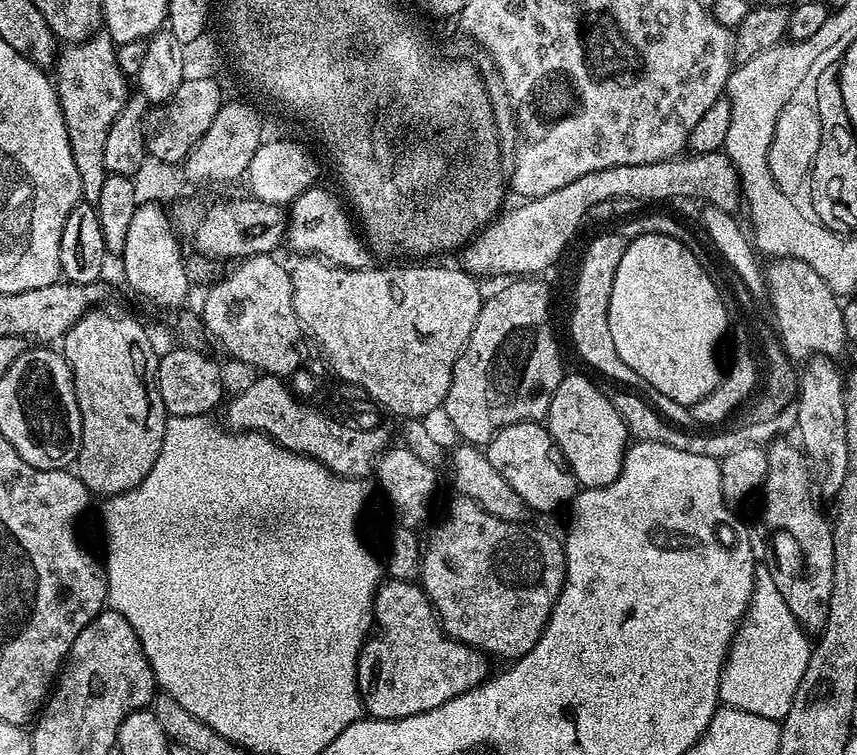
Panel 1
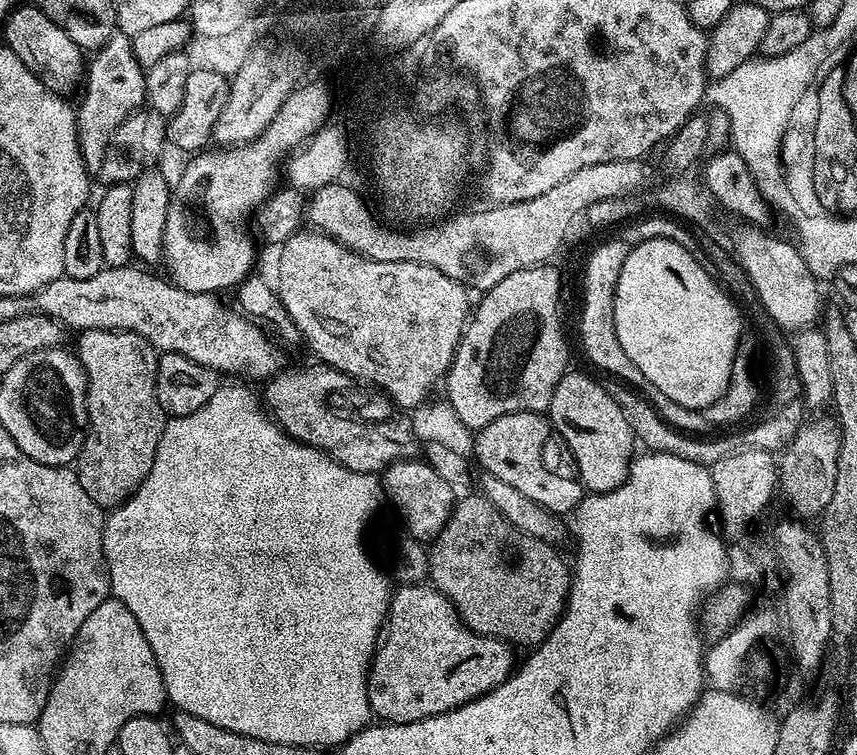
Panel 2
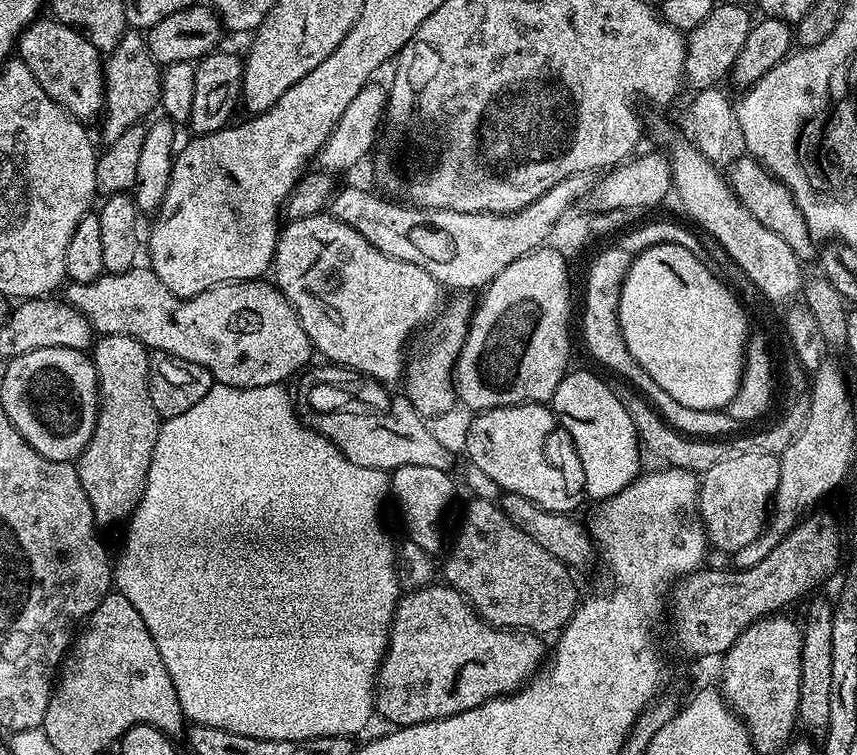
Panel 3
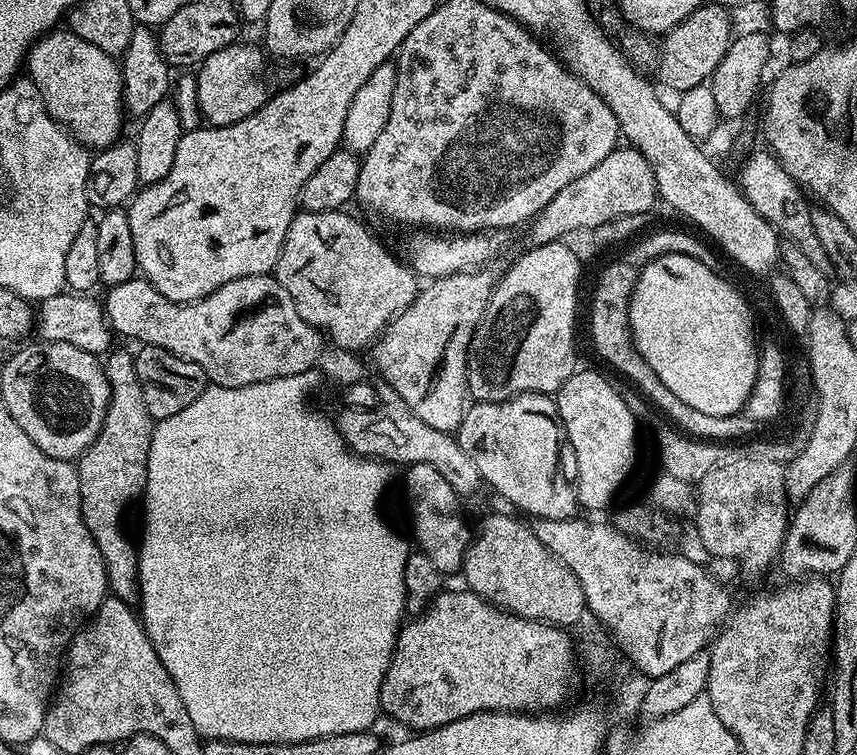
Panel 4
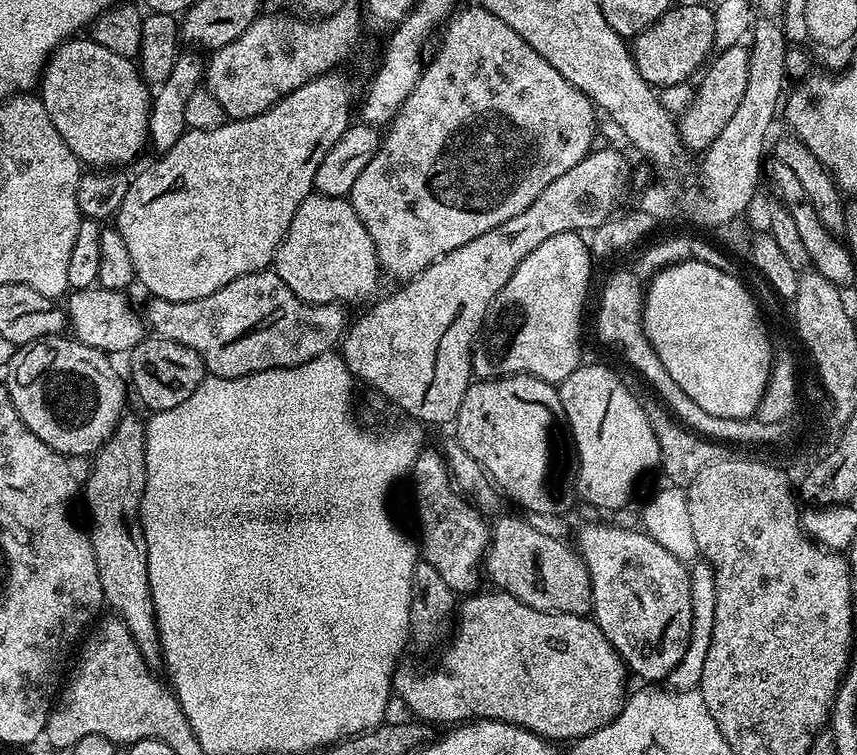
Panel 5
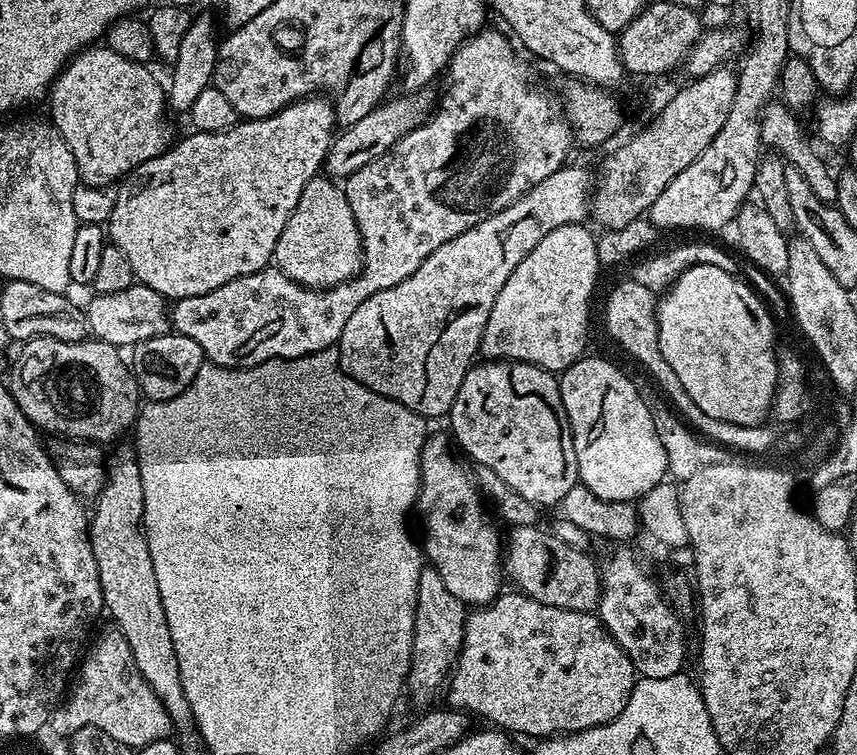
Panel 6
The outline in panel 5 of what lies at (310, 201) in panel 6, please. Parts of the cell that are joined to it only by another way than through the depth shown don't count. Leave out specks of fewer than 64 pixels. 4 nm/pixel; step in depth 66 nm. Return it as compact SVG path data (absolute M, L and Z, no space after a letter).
M319 194L308 196L302 206L298 206L288 227L288 233L284 235L284 241L276 251L274 271L280 275L282 282L286 282L286 286L290 286L290 290L294 290L298 299L313 306L340 304L345 302L344 300L371 301L377 295L376 287L380 284L380 276L382 277L374 242L370 242L370 234L366 234L366 226L362 226L351 199Z

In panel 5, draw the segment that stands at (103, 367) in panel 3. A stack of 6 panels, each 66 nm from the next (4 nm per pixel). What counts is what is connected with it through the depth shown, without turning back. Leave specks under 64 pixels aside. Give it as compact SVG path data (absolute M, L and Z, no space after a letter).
M131 414L120 417L118 426L110 434L110 438L91 457L92 469L88 472L88 481L82 484L82 504L88 507L88 524L86 531L88 540L92 543L94 558L98 562L98 582L102 582L105 605L113 608L115 615L123 620L124 625L136 642L138 650L144 656L149 666L161 663L160 635L158 622L154 614L154 602L150 594L150 574L148 573L148 555L144 552L143 543L132 533L132 520L137 519L140 503L144 501L146 490L146 434L145 421L135 420Z

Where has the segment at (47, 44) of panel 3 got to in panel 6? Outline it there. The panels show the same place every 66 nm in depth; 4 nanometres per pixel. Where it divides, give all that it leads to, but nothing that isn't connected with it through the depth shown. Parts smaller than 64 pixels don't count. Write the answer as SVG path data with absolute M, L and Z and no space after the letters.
M89 46L82 52L77 52L61 72L56 75L56 80L53 82L50 89L50 95L47 97L46 104L52 107L52 116L50 122L62 134L62 138L66 142L66 146L70 146L70 154L74 154L74 162L76 169L80 175L79 183L89 184L95 188L106 188L115 185L116 179L127 177L129 172L133 172L142 162L146 162L150 158L158 158L162 153L168 151L173 143L174 135L172 136L172 128L168 125L168 120L164 117L166 113L166 88L163 83L159 84L156 81L156 76L151 72L151 67L148 64L139 64L130 58L122 58L122 54L114 54L114 50L110 50L106 46Z

